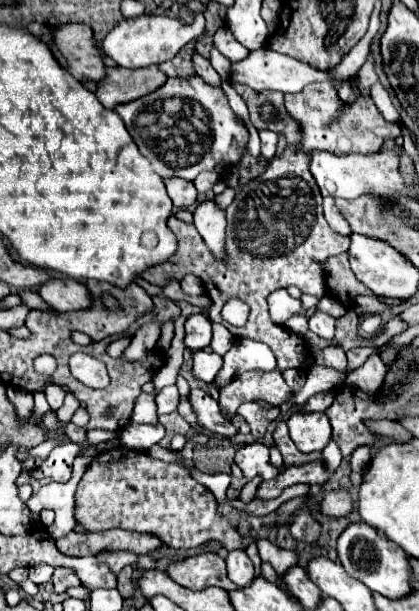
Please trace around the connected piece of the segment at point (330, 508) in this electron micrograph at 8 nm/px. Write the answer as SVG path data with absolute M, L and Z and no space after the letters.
M345 490L325 494L321 504L321 512L327 516L345 516L351 512L351 508L353 508L353 500Z

